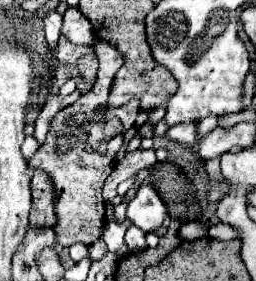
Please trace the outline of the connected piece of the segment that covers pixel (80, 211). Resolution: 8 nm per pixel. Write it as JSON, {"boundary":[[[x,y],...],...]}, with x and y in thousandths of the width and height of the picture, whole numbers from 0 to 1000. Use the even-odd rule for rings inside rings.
{"boundary":[[[379,146],[363,160],[371,196],[387,210],[387,267],[371,302],[309,345],[309,359],[277,367],[270,381],[238,388],[207,431],[199,459],[184,473],[184,495],[148,530],[145,544],[109,573],[121,601],[176,609],[215,665],[215,765],[223,794],[207,808],[215,851],[230,872],[270,879],[285,865],[332,865],[355,872],[395,836],[395,801],[410,772],[410,722],[395,701],[395,665],[426,616],[441,609],[441,559],[480,516],[480,480],[504,466],[535,423],[543,367],[512,359],[504,374],[473,374],[457,388],[426,381],[418,338],[426,310],[441,295],[441,267],[457,260],[457,238],[473,238],[480,203],[441,160]],[[434,423],[473,423],[473,466],[441,488],[410,480],[410,438]]]}

